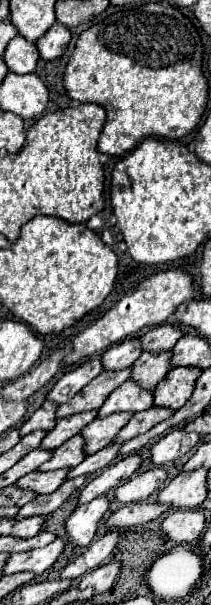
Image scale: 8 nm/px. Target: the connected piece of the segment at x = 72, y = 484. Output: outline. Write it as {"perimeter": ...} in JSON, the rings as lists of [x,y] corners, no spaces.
{"perimeter":[[[77,476],[77,478],[67,480],[67,482],[65,482],[61,488],[57,488],[55,492],[45,494],[45,496],[37,496],[33,502],[25,504],[25,506],[19,510],[17,518],[27,518],[27,516],[37,516],[37,514],[51,514],[51,512],[55,512],[63,502],[69,500],[69,496],[71,496],[75,490],[79,490],[79,488],[85,484],[85,480],[87,480],[87,476]]]}

